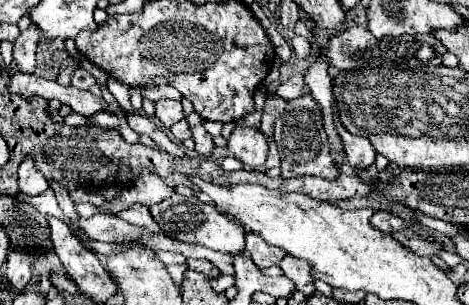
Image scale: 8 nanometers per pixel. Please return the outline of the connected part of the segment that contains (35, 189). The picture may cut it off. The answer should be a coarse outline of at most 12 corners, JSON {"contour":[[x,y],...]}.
{"contour":[[32,159],[18,167],[18,191],[40,195],[48,181]]}

